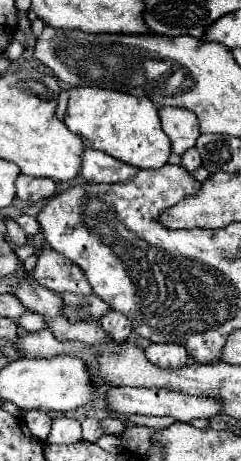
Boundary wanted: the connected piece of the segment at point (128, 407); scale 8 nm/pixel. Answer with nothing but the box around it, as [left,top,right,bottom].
[105,387,221,423]

